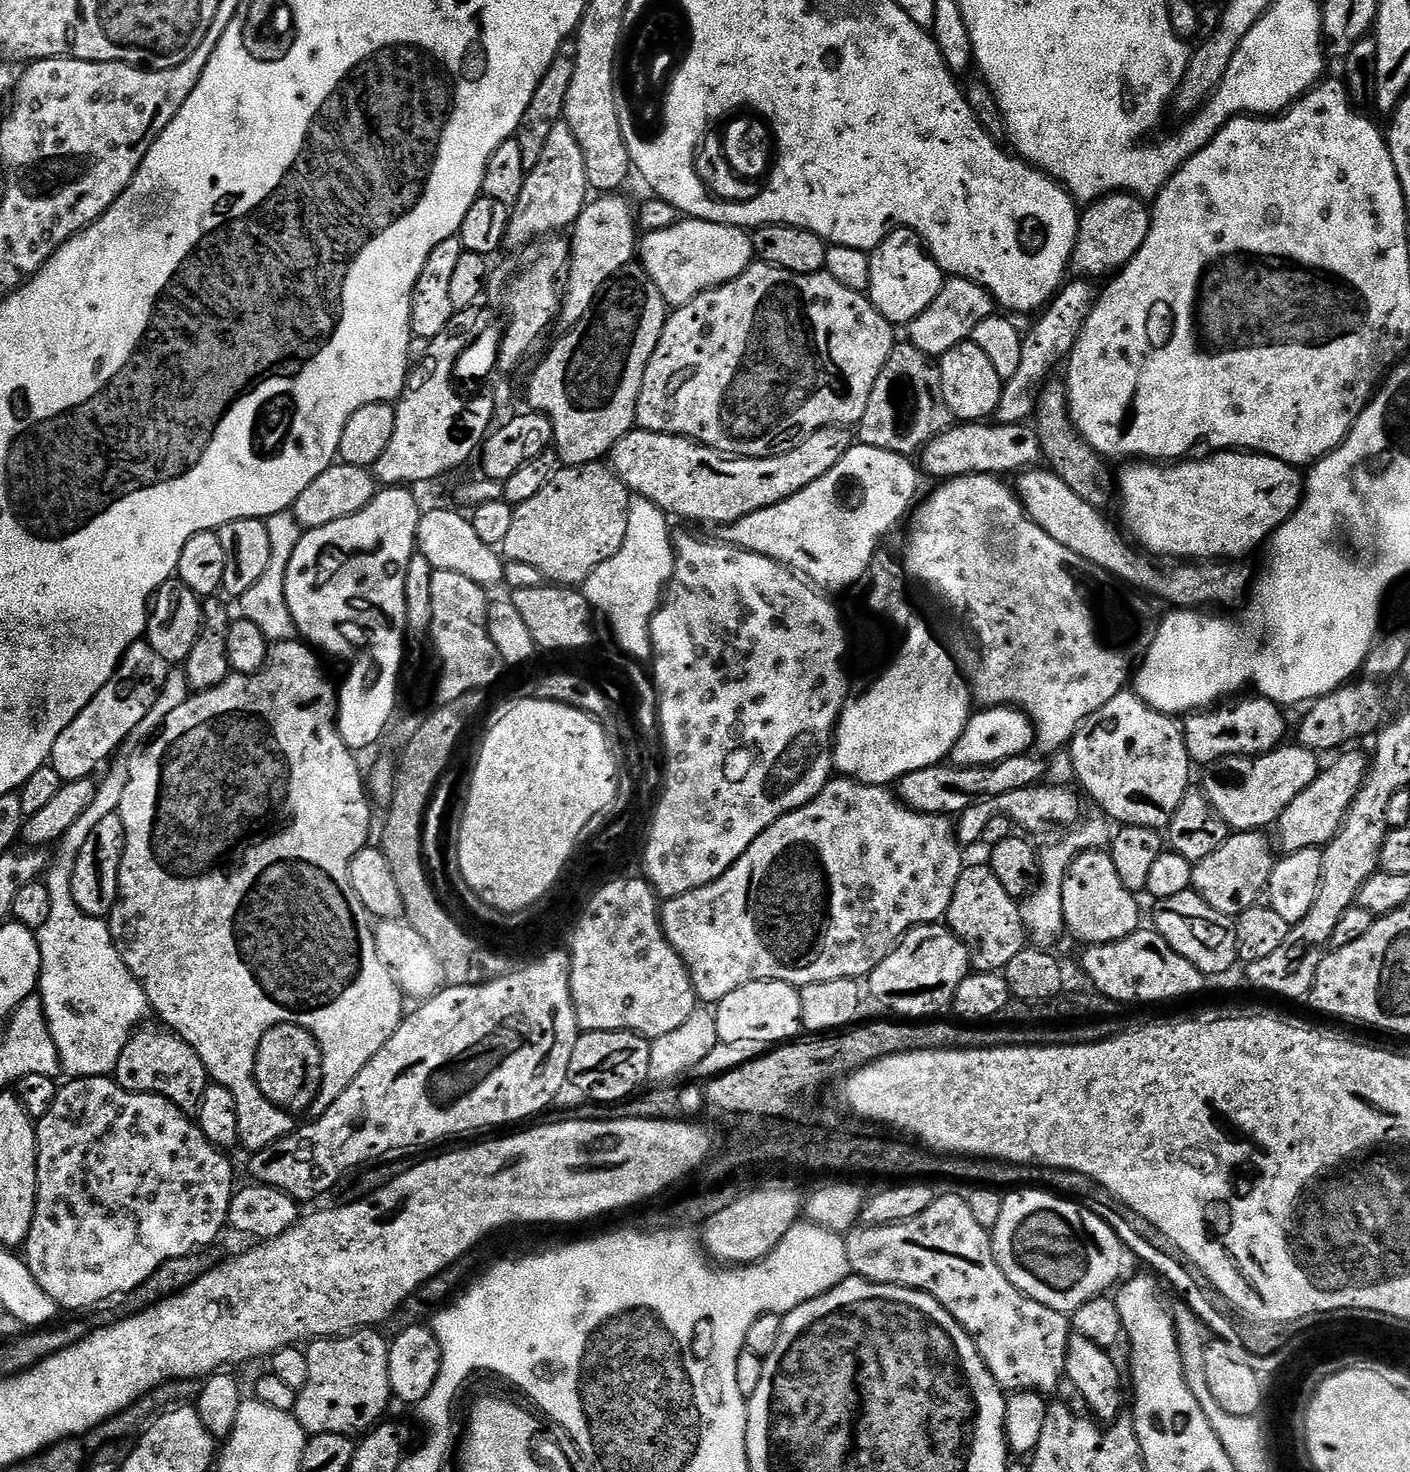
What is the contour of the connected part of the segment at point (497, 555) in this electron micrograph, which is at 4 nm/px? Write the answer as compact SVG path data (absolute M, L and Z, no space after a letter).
M448 508L425 511L416 531L416 543L419 555L425 556L433 569L466 574L466 578L485 586L500 584L504 579L505 561L501 553L493 545L482 542L478 534L474 534L474 526L467 515L459 516Z

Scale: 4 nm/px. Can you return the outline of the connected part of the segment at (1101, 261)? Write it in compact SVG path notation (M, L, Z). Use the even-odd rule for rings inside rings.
M1111 192L1089 203L1080 212L1080 225L1072 251L1071 271L1080 278L1111 277L1138 254L1146 234L1150 234L1152 214L1149 205L1130 192ZM1145 204L1145 205L1144 205ZM1076 271L1076 272L1075 272Z

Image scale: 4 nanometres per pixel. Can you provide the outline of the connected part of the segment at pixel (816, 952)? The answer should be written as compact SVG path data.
M832 778L809 804L787 812L762 834L758 834L758 838L754 838L746 854L742 854L742 858L738 858L738 862L734 862L734 866L730 866L730 870L720 876L718 884L719 887L724 887L725 893L720 892L716 896L717 889L708 886L696 888L685 896L673 896L663 905L662 923L673 950L684 959L684 964L692 975L697 997L708 1006L719 1004L722 998L726 998L726 994L759 980L781 980L797 986L828 982L834 978L860 980L867 978L876 969L878 962L884 960L896 941L902 939L910 929L917 928L919 924L934 924L947 917L948 907L954 898L954 886L958 886L958 878L966 867L966 859L960 851L962 845L956 839L956 824L951 815L916 812L888 786L864 784L855 778Z

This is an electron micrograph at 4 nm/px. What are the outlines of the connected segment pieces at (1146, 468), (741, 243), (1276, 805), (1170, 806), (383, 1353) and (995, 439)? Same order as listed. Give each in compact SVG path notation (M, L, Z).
M1216 450L1205 460L1192 460L1193 458L1185 458L1179 462L1128 462L1124 469L1118 472L1118 508L1120 504L1120 516L1124 519L1126 527L1132 531L1131 539L1135 541L1141 549L1147 550L1149 553L1157 552L1160 556L1184 556L1188 562L1224 562L1229 558L1244 558L1247 552L1252 552L1256 547L1263 545L1265 541L1271 537L1272 533L1278 531L1283 524L1296 513L1300 506L1300 498L1304 495L1304 486L1302 476L1300 476L1295 467L1286 462L1282 462L1273 456L1261 456L1257 453L1247 450Z
M680 218L666 230L643 233L638 244L638 260L648 279L658 286L665 305L679 306L689 304L707 288L717 288L741 276L753 264L754 253L751 235L745 229Z
M1296 742L1286 747L1280 746L1257 757L1224 757L1203 769L1204 797L1228 823L1229 829L1237 832L1268 830L1271 824L1273 827L1279 821L1286 806L1290 806L1290 802L1294 802L1294 798L1314 782L1322 768L1318 764L1319 755L1309 748L1301 748Z
M1125 690L1110 698L1106 706L1087 716L1080 724L1080 729L1070 741L1070 768L1080 779L1079 787L1086 796L1088 791L1089 798L1105 812L1103 815L1109 821L1117 820L1120 826L1133 824L1143 828L1167 829L1174 810L1178 810L1178 802L1182 802L1190 786L1191 780L1188 779L1194 770L1184 741L1184 729L1176 723L1165 712L1151 708L1135 691Z
M357 1330L336 1339L317 1338L307 1345L308 1377L306 1386L299 1389L296 1397L297 1422L304 1427L305 1432L313 1437L324 1433L329 1435L342 1435L347 1438L363 1434L376 1427L385 1419L384 1411L388 1408L388 1400L393 1399L388 1373L389 1341L383 1340L376 1330Z
M956 422L952 427L938 434L922 449L918 456L918 464L925 473L937 476L937 481L943 482L954 476L993 476L1003 477L1004 472L1019 474L1025 468L1031 468L1041 463L1040 439L1035 427L1031 423L1022 424L997 424L995 422Z

